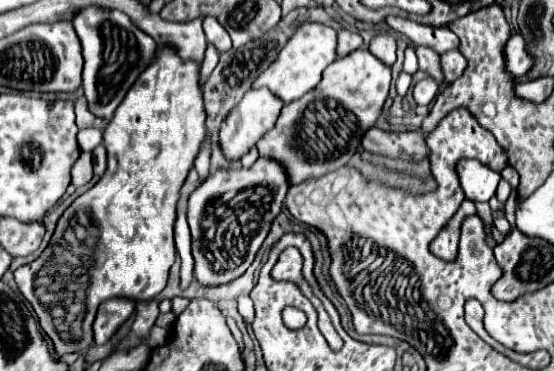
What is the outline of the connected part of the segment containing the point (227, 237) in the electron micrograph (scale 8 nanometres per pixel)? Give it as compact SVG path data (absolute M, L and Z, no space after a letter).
M259 157L249 169L213 171L189 197L187 221L193 239L193 275L203 287L219 287L241 277L267 237L271 221L279 215L287 177L273 159Z

